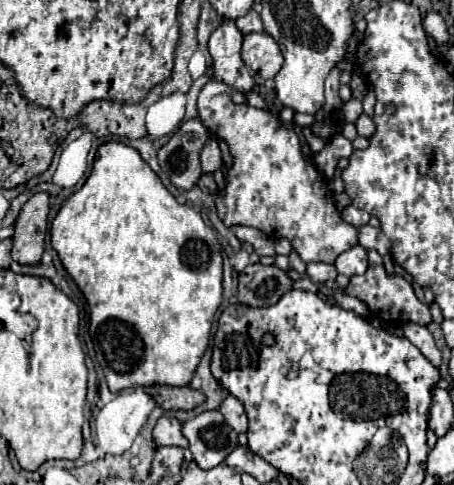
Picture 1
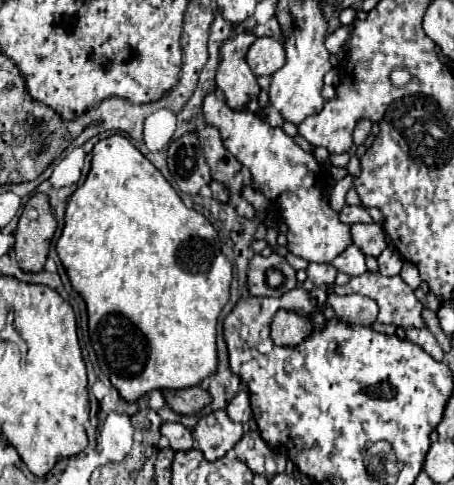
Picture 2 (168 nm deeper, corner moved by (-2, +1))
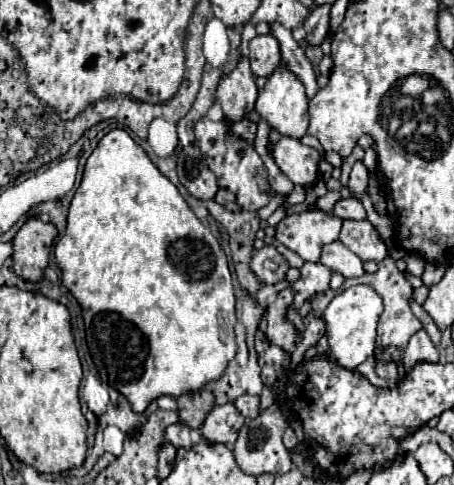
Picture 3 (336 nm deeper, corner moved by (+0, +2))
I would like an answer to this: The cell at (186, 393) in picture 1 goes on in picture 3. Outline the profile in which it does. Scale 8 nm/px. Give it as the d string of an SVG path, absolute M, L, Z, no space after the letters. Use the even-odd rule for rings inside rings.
M199 390L177 398L179 418L189 428L199 428L213 406L215 406L215 396L209 390Z

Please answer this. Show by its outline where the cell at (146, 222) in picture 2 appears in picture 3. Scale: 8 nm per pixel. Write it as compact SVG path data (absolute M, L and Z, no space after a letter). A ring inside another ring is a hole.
M121 128L111 130L99 140L97 148L93 150L93 154L89 156L89 160L85 164L81 184L75 190L75 196L71 200L67 230L55 244L55 260L61 268L63 284L69 288L69 292L77 298L77 302L83 308L87 346L89 346L93 364L99 372L99 378L101 380L105 378L105 382L109 386L119 390L129 400L133 412L143 412L151 400L155 400L163 394L177 398L181 394L195 392L195 390L203 388L211 380L217 380L237 352L235 334L233 334L235 294L233 294L233 284L231 284L231 272L227 266L227 256L225 256L219 240L203 240L205 230L207 230L205 224L193 214L193 210L183 200L179 190L157 170L157 166L149 160L145 150L139 144L135 144L133 138L125 130L121 130Z

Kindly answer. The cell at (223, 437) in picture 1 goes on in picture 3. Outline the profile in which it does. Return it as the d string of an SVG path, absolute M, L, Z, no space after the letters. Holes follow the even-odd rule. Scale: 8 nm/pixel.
M223 404L223 406L215 406L205 422L201 424L201 436L209 442L209 444L233 444L237 440L237 434L245 422L245 418L237 412L237 420L229 420L229 416L233 416L237 412L237 408L233 404Z

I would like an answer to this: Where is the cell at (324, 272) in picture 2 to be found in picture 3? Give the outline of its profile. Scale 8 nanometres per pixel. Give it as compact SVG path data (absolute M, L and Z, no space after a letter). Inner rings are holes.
M305 262L301 268L301 278L293 284L295 290L295 304L297 308L311 298L313 294L325 292L329 288L329 280L331 280L331 270L323 264L315 264L315 262Z

